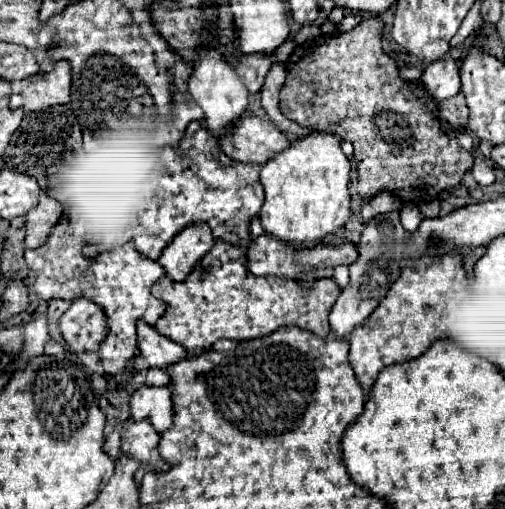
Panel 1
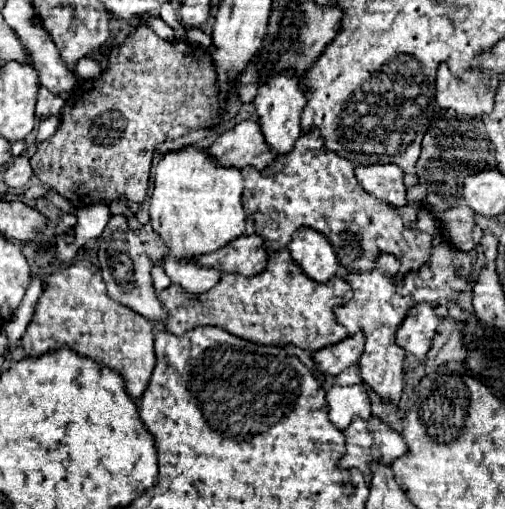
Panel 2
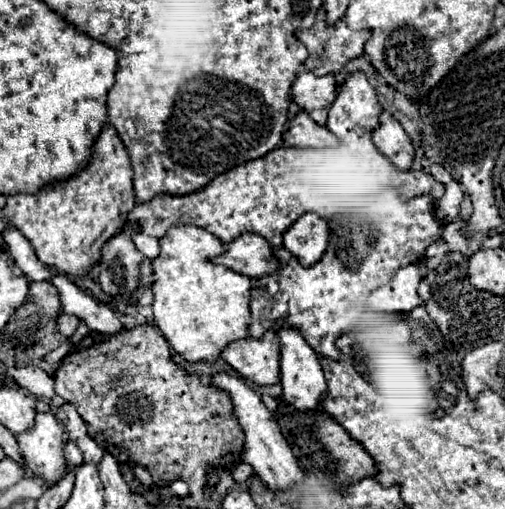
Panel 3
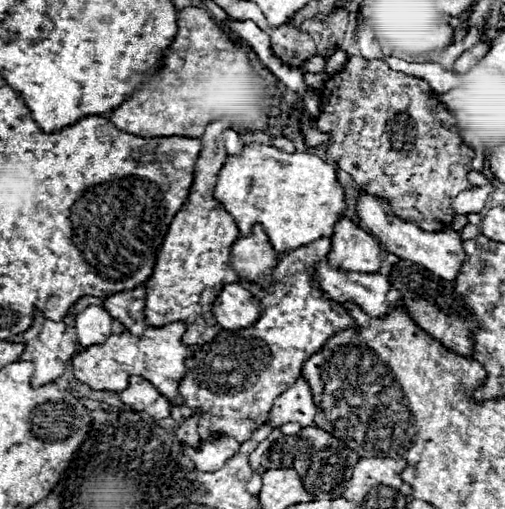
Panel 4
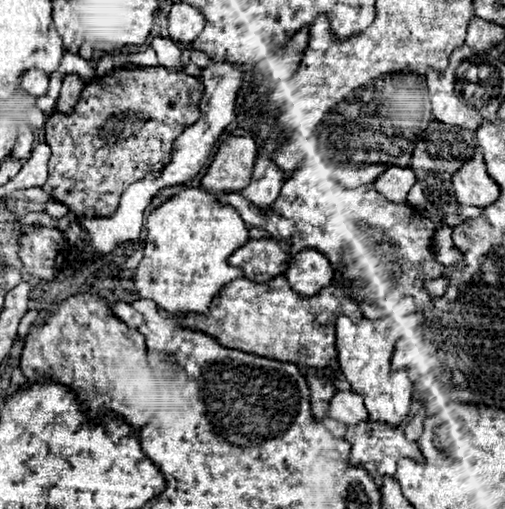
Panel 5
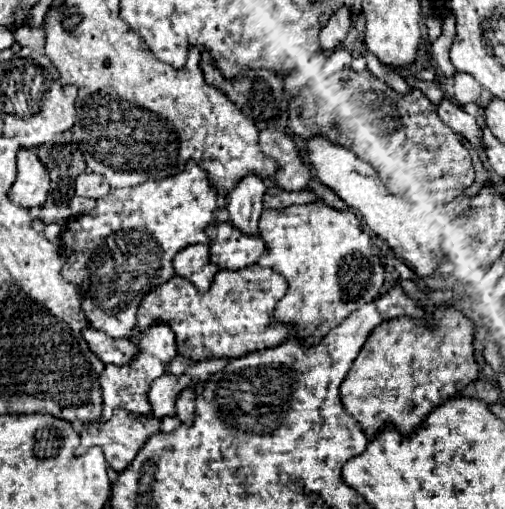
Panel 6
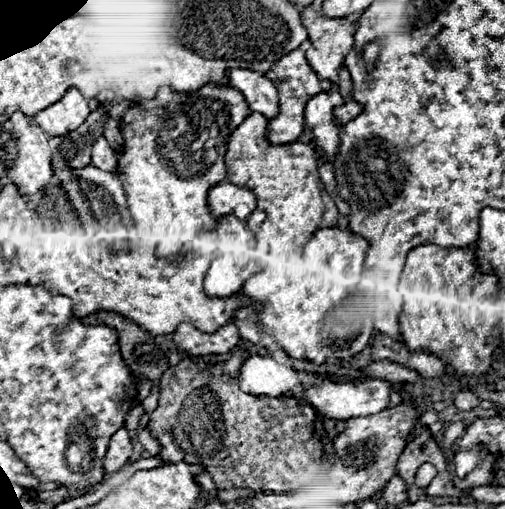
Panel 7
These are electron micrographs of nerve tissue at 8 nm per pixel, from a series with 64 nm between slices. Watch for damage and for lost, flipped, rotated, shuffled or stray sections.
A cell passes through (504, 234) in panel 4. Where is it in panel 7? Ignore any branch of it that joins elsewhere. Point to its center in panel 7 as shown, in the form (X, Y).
(121, 450)

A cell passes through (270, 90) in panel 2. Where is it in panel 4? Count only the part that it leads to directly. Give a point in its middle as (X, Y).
(373, 293)

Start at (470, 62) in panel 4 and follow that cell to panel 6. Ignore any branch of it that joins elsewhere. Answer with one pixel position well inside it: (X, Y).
(466, 89)

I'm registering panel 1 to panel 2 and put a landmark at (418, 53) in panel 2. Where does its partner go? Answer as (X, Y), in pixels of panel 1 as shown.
(86, 53)

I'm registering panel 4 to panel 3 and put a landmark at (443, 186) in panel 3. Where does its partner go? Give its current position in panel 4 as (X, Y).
(194, 450)

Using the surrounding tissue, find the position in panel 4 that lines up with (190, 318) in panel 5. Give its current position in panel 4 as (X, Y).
(205, 180)

